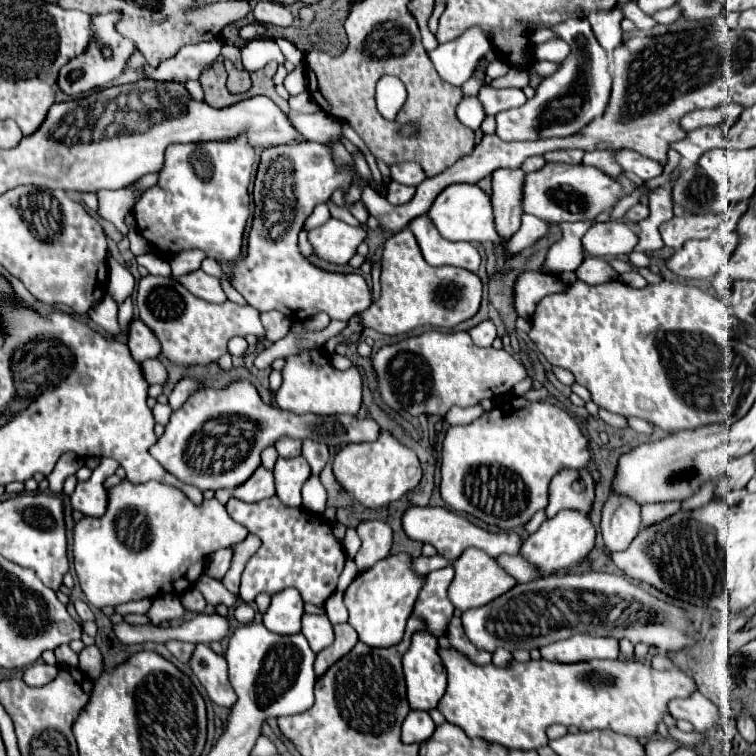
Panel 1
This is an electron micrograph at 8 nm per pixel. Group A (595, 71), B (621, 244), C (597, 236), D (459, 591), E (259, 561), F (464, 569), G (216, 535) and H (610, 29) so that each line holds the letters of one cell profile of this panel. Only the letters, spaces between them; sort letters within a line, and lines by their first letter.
A
B C
D F
E
G
H

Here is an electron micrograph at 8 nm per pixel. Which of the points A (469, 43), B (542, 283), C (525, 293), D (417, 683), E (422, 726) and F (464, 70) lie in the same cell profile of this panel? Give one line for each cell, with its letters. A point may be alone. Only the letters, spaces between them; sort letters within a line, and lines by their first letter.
A F
B C
D
E

